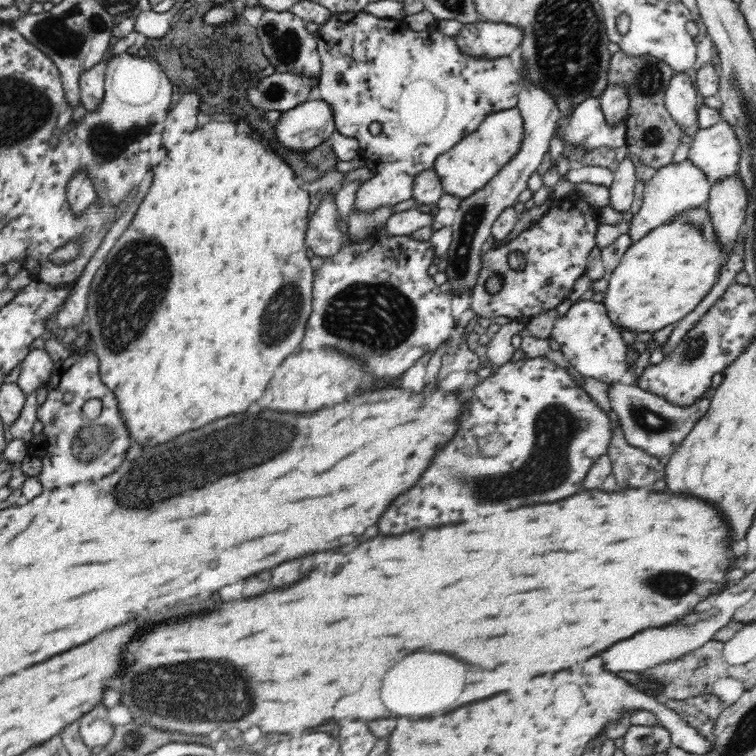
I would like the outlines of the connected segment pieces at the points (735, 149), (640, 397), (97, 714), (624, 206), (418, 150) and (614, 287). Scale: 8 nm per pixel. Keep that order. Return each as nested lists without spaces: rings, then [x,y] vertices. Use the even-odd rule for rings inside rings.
[[[721,120],[710,128],[698,129],[691,138],[689,149],[687,150],[687,160],[698,170],[701,170],[706,180],[714,185],[716,182],[722,182],[730,176],[737,176],[739,172],[740,145],[737,141],[732,127]]]
[[[621,381],[607,384],[608,402],[611,412],[616,414],[618,427],[624,440],[630,446],[641,448],[656,457],[672,454],[686,438],[692,427],[708,412],[711,399],[703,398],[688,408],[672,406],[667,400],[648,391],[643,391],[637,384],[624,384]]]
[[[101,703],[78,718],[78,735],[86,748],[103,747],[110,742],[114,727],[107,718],[108,710]]]
[[[625,158],[619,163],[616,172],[613,173],[613,180],[608,187],[608,207],[618,213],[629,212],[633,204],[635,186],[637,185],[634,175],[634,165]]]
[[[344,11],[331,13],[330,18],[324,21],[324,24],[321,24],[317,29],[314,29],[312,33],[316,39],[317,49],[321,58],[321,76],[318,80],[318,86],[316,86],[316,96],[326,102],[331,108],[335,131],[342,134],[342,136],[356,138],[358,141],[357,156],[364,161],[364,168],[373,170],[376,174],[400,175],[401,173],[405,173],[414,176],[419,172],[431,169],[432,163],[439,154],[450,150],[465,136],[472,134],[489,114],[517,108],[519,93],[522,88],[522,82],[524,81],[516,71],[516,68],[514,68],[512,60],[508,56],[502,56],[502,58],[494,58],[492,60],[466,56],[456,48],[452,37],[437,31],[435,24],[430,24],[422,32],[412,32],[404,23],[403,18],[378,18],[365,11]],[[372,122],[380,122],[382,124],[381,133],[376,136],[370,133],[370,124]]]
[[[681,221],[666,223],[654,228],[644,238],[630,244],[620,264],[610,274],[606,274],[607,287],[603,292],[601,305],[610,323],[619,332],[630,332],[637,336],[644,333],[654,335],[668,325],[678,324],[702,302],[704,296],[710,292],[712,285],[717,281],[720,270],[718,255],[721,252],[721,246],[711,231],[707,235],[700,234],[696,227]]]

